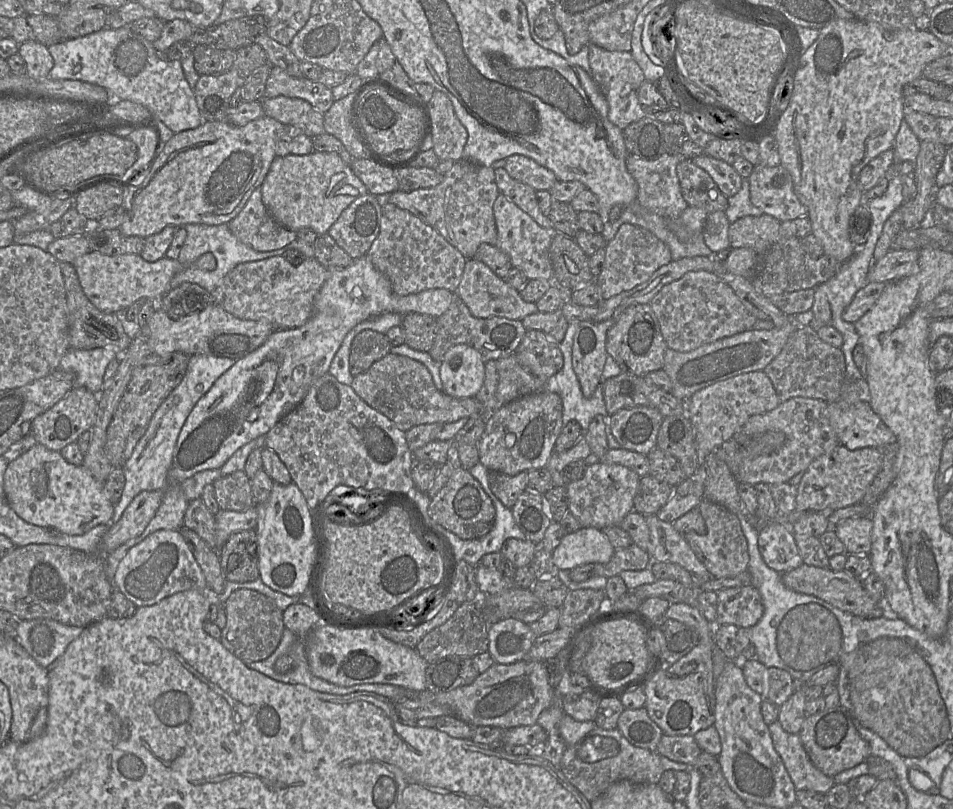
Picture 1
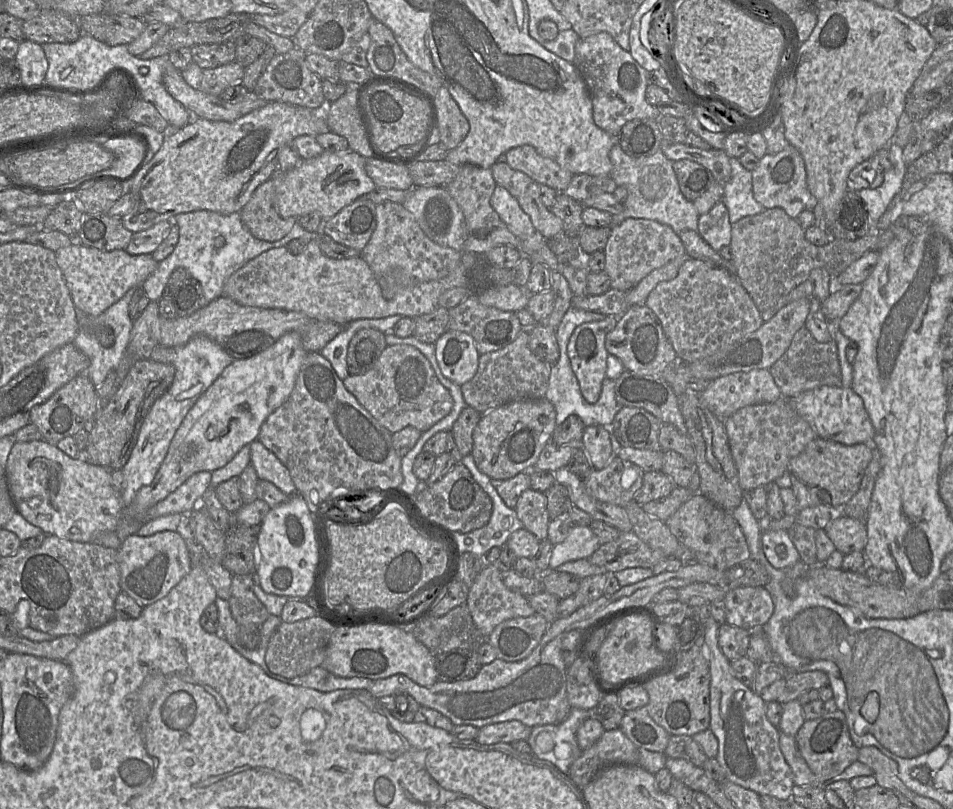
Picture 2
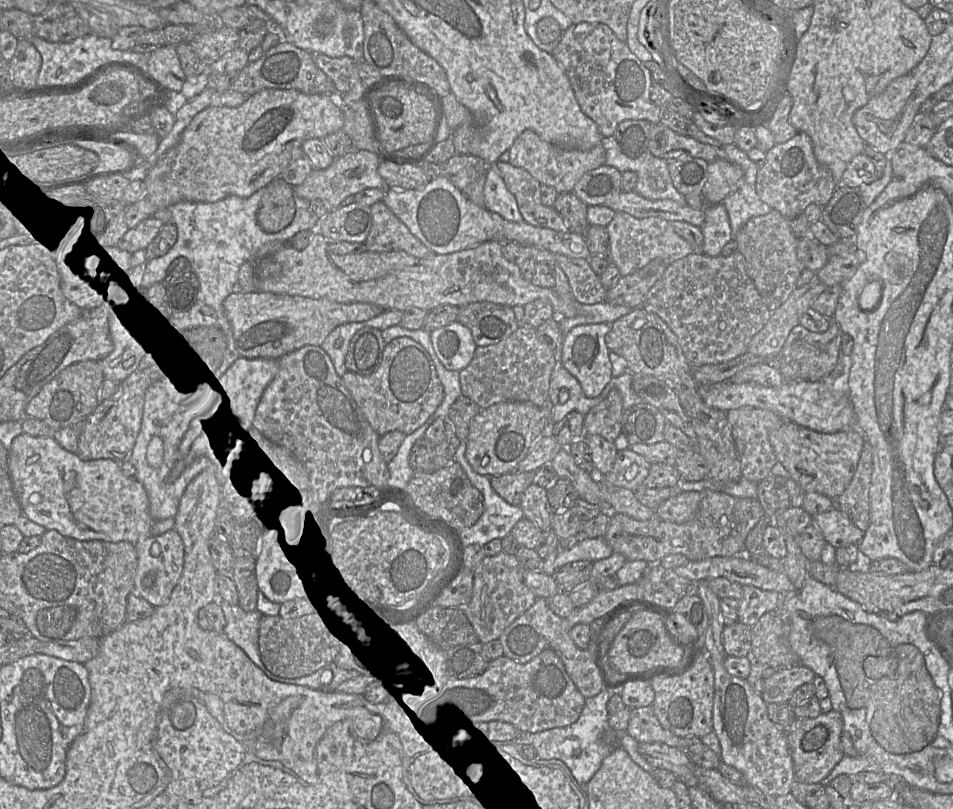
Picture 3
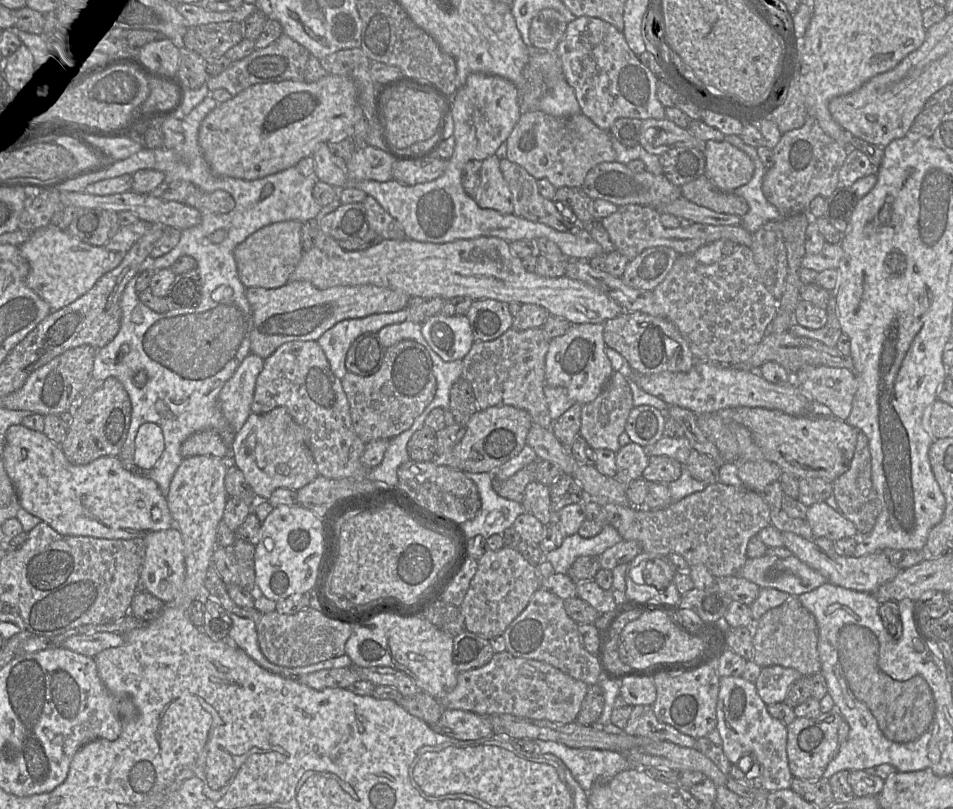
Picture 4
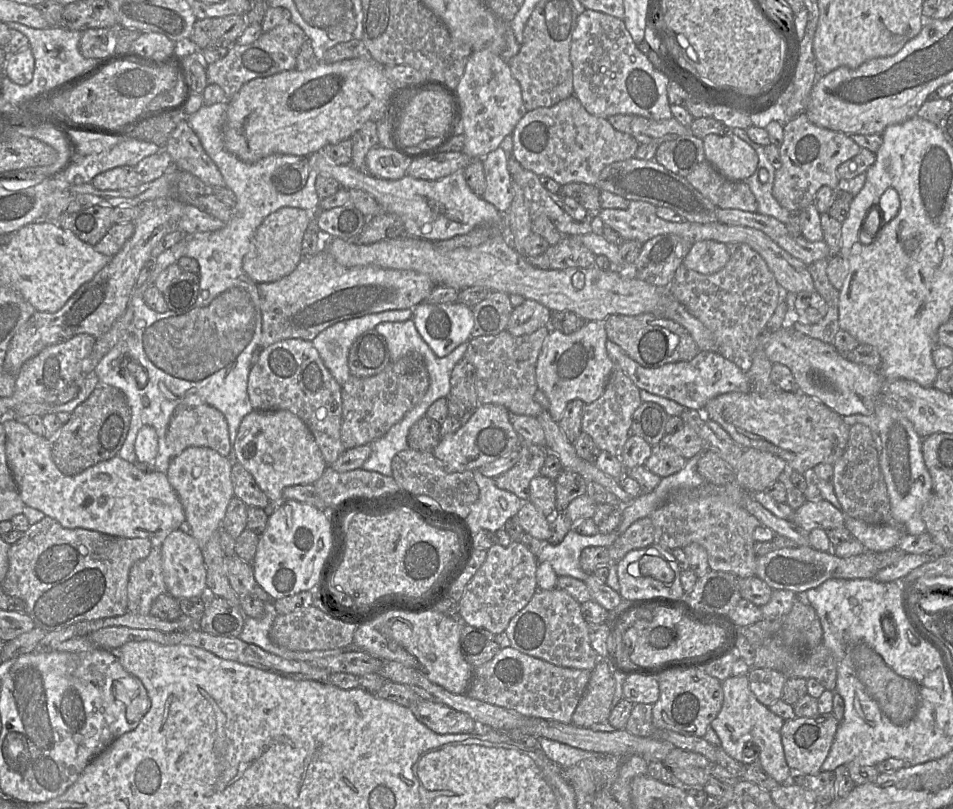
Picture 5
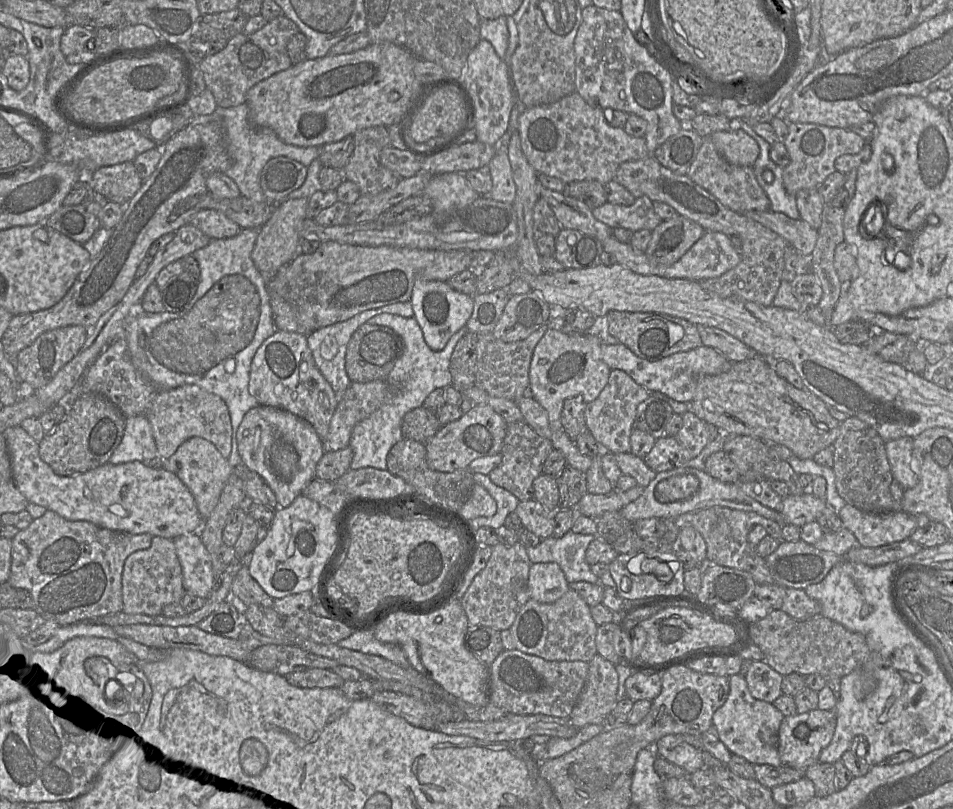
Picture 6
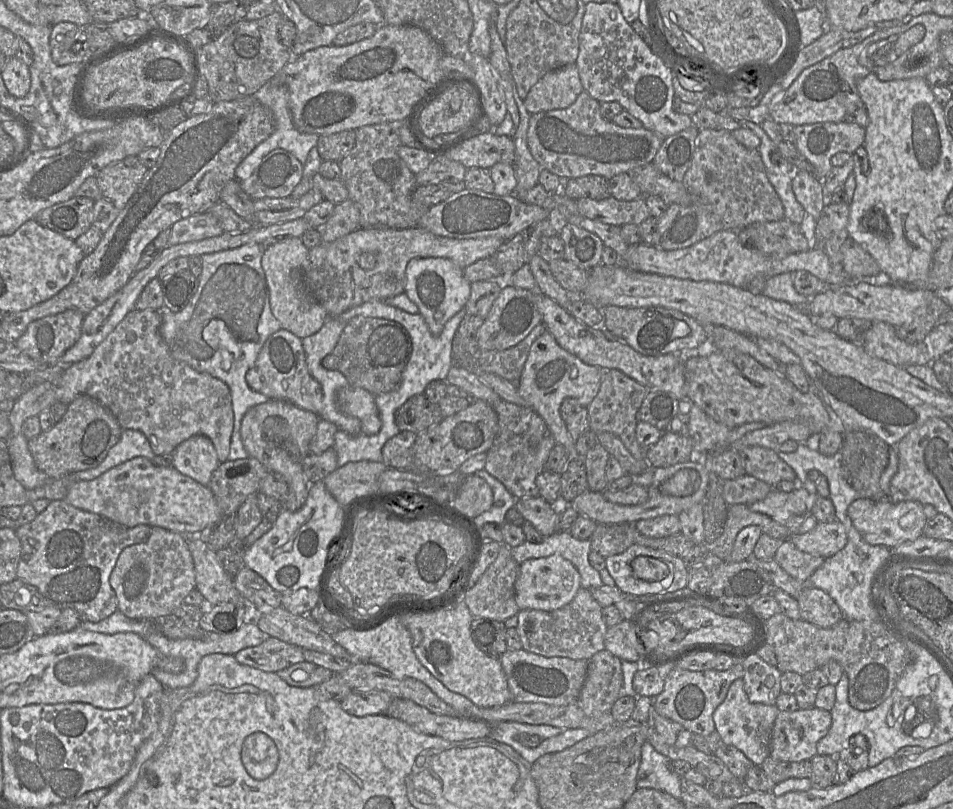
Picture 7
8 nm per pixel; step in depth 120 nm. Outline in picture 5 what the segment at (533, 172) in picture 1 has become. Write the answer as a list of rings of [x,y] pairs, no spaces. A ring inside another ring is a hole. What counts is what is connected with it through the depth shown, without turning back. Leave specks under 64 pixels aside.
[[[571,95],[550,107],[527,111],[513,130],[512,138],[512,156],[525,169],[538,176],[550,177],[561,185],[572,182],[595,185],[606,166],[633,158],[640,145],[632,134],[616,130],[607,118],[590,114],[576,95]]]

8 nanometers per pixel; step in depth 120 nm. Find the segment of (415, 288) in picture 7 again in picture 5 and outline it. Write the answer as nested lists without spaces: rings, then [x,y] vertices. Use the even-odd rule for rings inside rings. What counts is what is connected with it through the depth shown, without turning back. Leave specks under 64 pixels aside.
[[[423,302],[413,311],[417,331],[438,357],[449,355],[472,338],[473,312],[465,304]]]

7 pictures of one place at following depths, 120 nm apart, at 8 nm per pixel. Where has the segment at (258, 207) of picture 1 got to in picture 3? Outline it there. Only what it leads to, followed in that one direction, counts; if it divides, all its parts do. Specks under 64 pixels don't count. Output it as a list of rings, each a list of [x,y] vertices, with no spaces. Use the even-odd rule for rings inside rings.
[[[279,177],[263,190],[257,222],[265,232],[280,232],[293,221],[295,216],[293,187]]]

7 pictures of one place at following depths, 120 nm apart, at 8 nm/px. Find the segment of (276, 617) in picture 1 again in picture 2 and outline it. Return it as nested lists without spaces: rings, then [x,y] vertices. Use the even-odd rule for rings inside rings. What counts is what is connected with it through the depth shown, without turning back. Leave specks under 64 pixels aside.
[[[233,575],[228,599],[232,616],[238,625],[238,640],[248,649],[259,646],[262,625],[270,616],[254,593],[255,583],[255,575]]]

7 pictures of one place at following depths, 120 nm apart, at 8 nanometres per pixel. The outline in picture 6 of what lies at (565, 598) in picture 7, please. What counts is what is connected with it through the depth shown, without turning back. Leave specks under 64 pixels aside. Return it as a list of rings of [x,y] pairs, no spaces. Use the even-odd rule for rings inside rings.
[[[555,562],[532,564],[528,586],[530,598],[540,603],[553,603],[570,589],[563,570]]]

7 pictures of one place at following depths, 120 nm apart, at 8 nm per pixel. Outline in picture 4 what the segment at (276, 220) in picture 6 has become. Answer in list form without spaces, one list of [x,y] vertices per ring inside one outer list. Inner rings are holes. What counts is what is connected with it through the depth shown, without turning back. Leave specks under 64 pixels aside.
[[[296,220],[273,223],[251,234],[234,249],[238,276],[246,288],[276,289],[289,282],[304,253],[301,246],[302,227],[303,223]]]

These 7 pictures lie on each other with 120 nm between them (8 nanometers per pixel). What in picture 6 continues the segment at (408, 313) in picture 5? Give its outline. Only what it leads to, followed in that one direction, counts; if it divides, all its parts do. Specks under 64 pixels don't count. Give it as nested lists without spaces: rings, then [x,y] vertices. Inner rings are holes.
[[[410,301],[398,302],[395,304],[382,306],[380,308],[366,310],[346,321],[320,328],[307,335],[307,343],[312,351],[315,364],[324,378],[331,385],[338,402],[342,399],[346,389],[351,383],[345,369],[346,350],[351,336],[362,324],[367,323],[370,318],[383,313],[399,315],[402,317],[414,316],[414,311]]]

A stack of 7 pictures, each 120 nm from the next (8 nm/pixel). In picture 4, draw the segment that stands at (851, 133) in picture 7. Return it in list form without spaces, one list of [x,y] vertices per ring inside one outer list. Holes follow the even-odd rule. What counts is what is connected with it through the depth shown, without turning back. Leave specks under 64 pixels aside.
[[[808,116],[804,125],[782,134],[772,149],[774,166],[767,169],[762,183],[765,198],[773,204],[782,219],[797,213],[807,213],[816,196],[828,198],[839,186],[838,174],[847,155],[848,147],[828,136],[817,120]]]

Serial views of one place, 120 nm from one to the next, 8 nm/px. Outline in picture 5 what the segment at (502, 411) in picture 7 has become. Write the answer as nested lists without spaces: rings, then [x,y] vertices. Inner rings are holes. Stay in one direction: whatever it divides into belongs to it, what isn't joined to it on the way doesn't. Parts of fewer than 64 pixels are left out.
[[[520,439],[517,445],[519,461],[508,471],[493,478],[496,487],[512,492],[522,501],[529,501],[530,482],[540,475],[545,459],[550,453],[546,446],[535,445]]]

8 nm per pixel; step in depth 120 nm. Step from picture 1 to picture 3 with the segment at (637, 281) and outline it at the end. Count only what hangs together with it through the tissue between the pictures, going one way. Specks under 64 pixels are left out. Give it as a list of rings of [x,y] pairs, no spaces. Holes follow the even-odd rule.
[[[616,212],[606,227],[610,238],[609,261],[618,267],[621,276],[640,270],[656,258],[671,264],[695,252],[691,244],[675,232],[670,221],[661,217],[637,218],[627,212]]]

